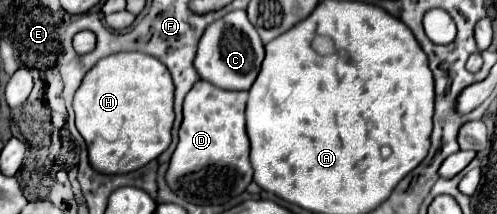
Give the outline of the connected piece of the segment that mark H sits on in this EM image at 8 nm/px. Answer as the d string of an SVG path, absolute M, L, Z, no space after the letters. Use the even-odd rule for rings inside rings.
M142 52L102 58L82 80L74 96L76 128L88 144L88 158L102 174L128 174L158 158L170 146L174 122L174 84L168 68Z

